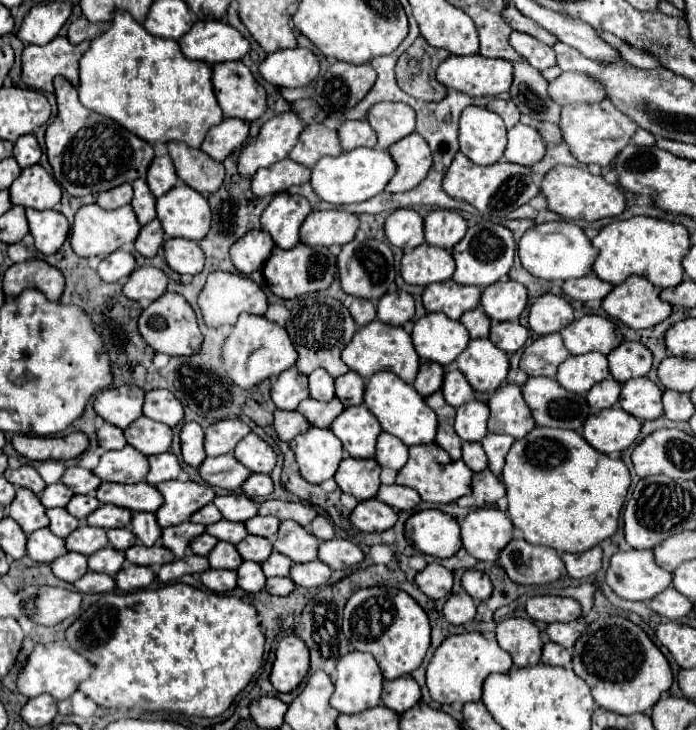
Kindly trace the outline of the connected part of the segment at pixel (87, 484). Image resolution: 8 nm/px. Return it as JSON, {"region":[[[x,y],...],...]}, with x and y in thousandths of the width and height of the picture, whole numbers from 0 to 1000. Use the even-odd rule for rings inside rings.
{"region":[[[99,640],[88,656],[88,662],[93,662],[96,667],[102,667],[108,675],[116,675],[116,678],[128,678],[128,675],[136,675],[145,664],[145,656],[128,645],[128,642],[119,642],[119,640]]]}

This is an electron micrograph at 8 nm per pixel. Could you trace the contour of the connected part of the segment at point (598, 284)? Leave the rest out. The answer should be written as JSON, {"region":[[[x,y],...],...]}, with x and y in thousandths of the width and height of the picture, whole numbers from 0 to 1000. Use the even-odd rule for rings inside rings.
{"region":[[[846,374],[832,382],[815,382],[809,388],[809,399],[815,407],[829,412],[849,412],[849,410],[866,410],[881,396],[878,388],[864,385],[855,374]]]}

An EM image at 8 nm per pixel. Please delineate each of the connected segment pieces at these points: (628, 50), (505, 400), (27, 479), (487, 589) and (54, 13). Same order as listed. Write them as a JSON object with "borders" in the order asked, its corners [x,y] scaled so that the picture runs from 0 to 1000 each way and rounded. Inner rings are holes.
{"borders":[[[[862,40],[858,41],[858,45],[868,56],[881,62],[895,81],[912,92],[918,95],[944,95],[944,92],[950,92],[950,89],[944,89],[944,84],[938,78],[932,78],[932,73],[921,73],[918,67],[907,64],[878,45],[864,42]]],[[[723,525],[714,538],[703,544],[703,590],[705,593],[726,593],[740,601],[754,599],[766,585],[769,577],[760,566],[760,555],[749,544],[749,533],[737,525]]],[[[33,637],[33,640],[27,640],[27,642],[10,642],[10,645],[7,645],[7,656],[16,659],[22,667],[45,670],[45,673],[53,675],[53,678],[59,678],[62,670],[68,667],[65,659],[59,656],[59,651],[56,651],[47,640],[42,640],[42,637]]],[[[674,779],[668,782],[665,793],[662,793],[662,801],[665,807],[682,821],[682,823],[697,823],[705,818],[708,812],[708,799],[705,793],[694,785],[694,782],[685,782],[685,779]]],[[[70,1],[50,7],[33,26],[30,40],[24,42],[24,51],[42,62],[65,62],[82,51],[88,37],[102,21],[102,4],[91,1]]]]}

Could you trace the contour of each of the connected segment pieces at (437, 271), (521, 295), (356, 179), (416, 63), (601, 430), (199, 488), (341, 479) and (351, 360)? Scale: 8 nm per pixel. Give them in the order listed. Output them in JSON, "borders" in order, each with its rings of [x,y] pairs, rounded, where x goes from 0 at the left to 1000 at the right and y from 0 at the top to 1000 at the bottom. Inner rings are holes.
{"borders":[[[[614,333],[591,341],[576,355],[576,379],[591,390],[616,390],[642,385],[654,374],[654,358],[645,344]]],[[[714,385],[694,396],[691,418],[708,440],[737,440],[757,421],[757,396],[743,385]]],[[[513,201],[484,215],[461,215],[461,221],[450,229],[447,253],[453,264],[458,267],[458,273],[473,275],[478,281],[519,278],[545,267],[553,259],[553,253],[562,248],[568,234],[570,234],[570,226],[565,218],[559,218],[556,207]]],[[[599,51],[593,62],[570,81],[568,103],[573,119],[585,130],[608,138],[639,136],[642,122],[631,111],[622,111],[622,100],[645,75],[645,70],[619,64],[608,51]]],[[[892,558],[866,560],[843,571],[838,599],[864,621],[898,618],[918,596],[921,577]]],[[[237,659],[226,664],[226,670],[234,675],[234,692],[226,697],[223,708],[228,719],[246,722],[257,719],[266,711],[272,711],[283,697],[295,695],[309,684],[309,673],[300,664],[286,664],[280,659]]],[[[499,626],[490,632],[481,659],[493,675],[510,678],[516,686],[533,684],[545,673],[545,648],[547,640],[539,629],[507,629]]],[[[542,437],[533,440],[530,445],[513,451],[513,456],[501,467],[501,473],[496,473],[490,492],[501,500],[501,505],[513,508],[522,519],[530,519],[542,508],[565,508],[579,522],[593,525],[599,516],[599,505],[602,505],[602,489],[593,478],[591,459],[579,448],[565,451],[565,445],[547,445],[547,440],[542,440]]]]}

